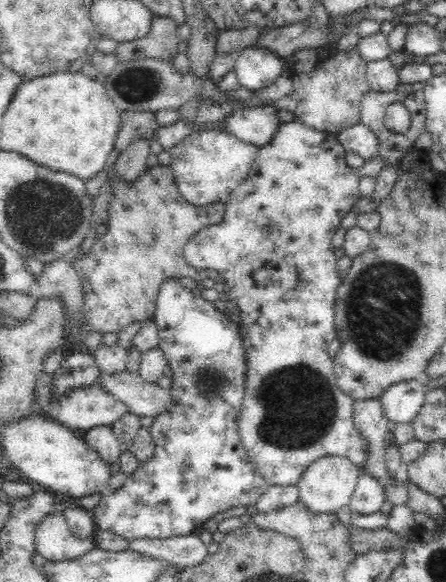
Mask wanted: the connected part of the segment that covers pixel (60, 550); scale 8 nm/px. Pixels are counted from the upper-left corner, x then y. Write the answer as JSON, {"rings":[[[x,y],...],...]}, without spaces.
{"rings":[[[62,512],[46,514],[35,527],[35,551],[46,560],[71,560],[95,547],[93,538],[76,537]]]}

